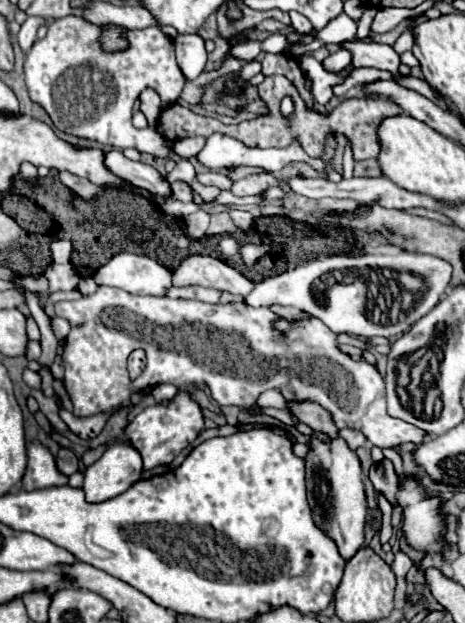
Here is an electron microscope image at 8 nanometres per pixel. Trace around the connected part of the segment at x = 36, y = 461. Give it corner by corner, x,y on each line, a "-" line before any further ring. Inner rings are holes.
38,440
26,444
28,450
28,468
22,476
24,490
38,490
38,488
52,488
68,484
68,476
62,474
56,466
56,458
52,452

